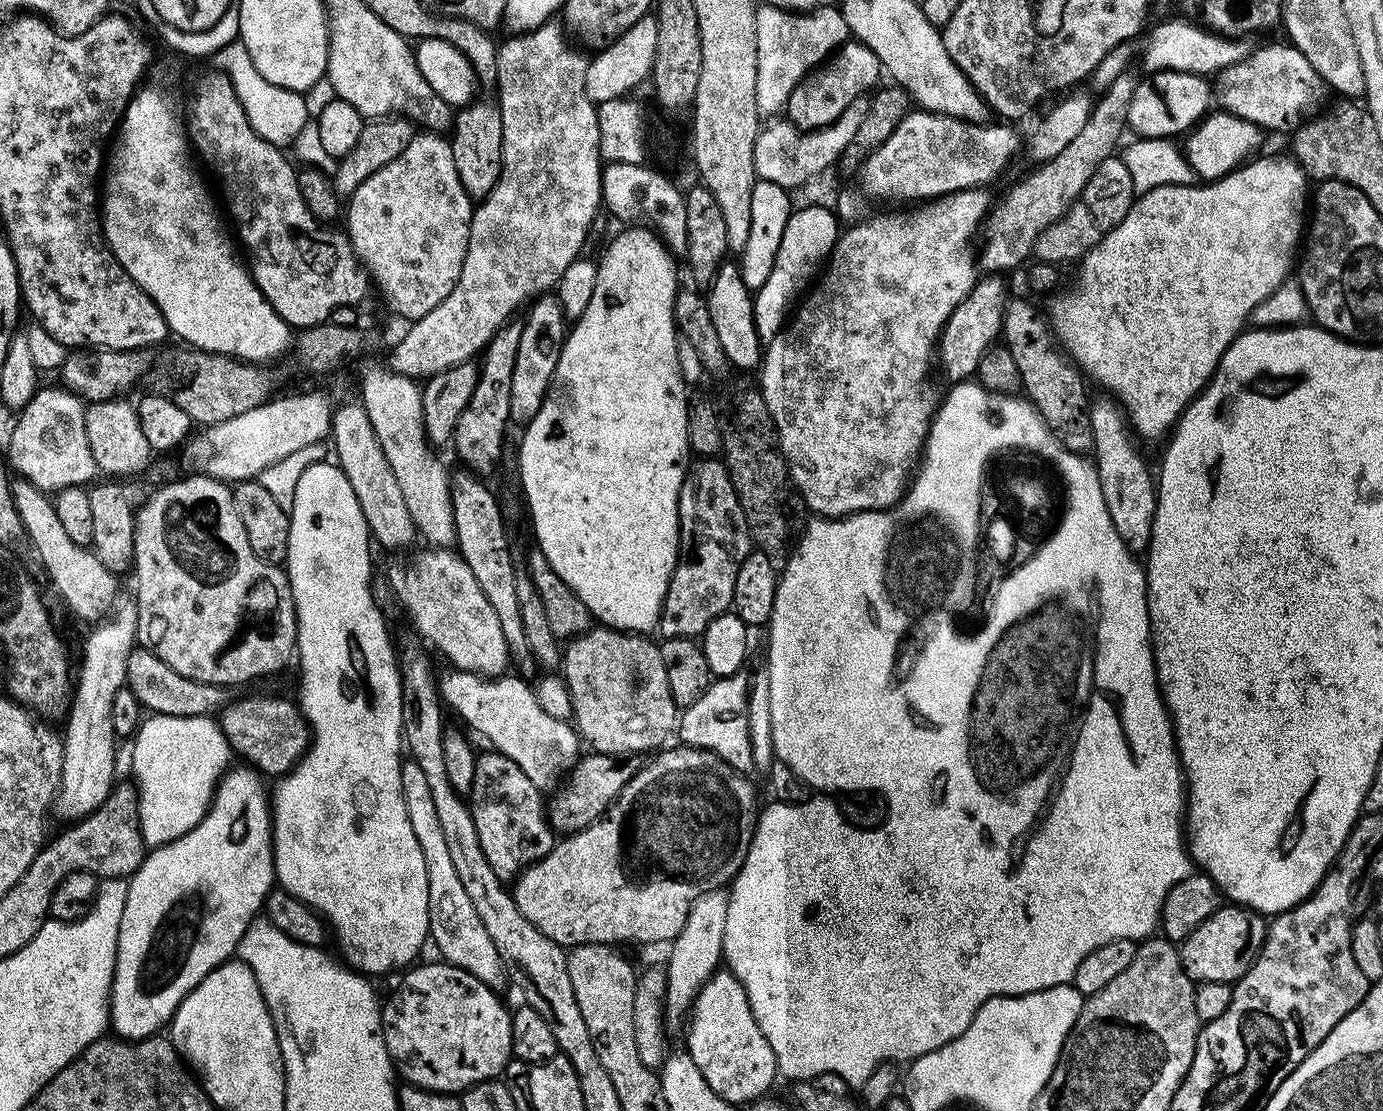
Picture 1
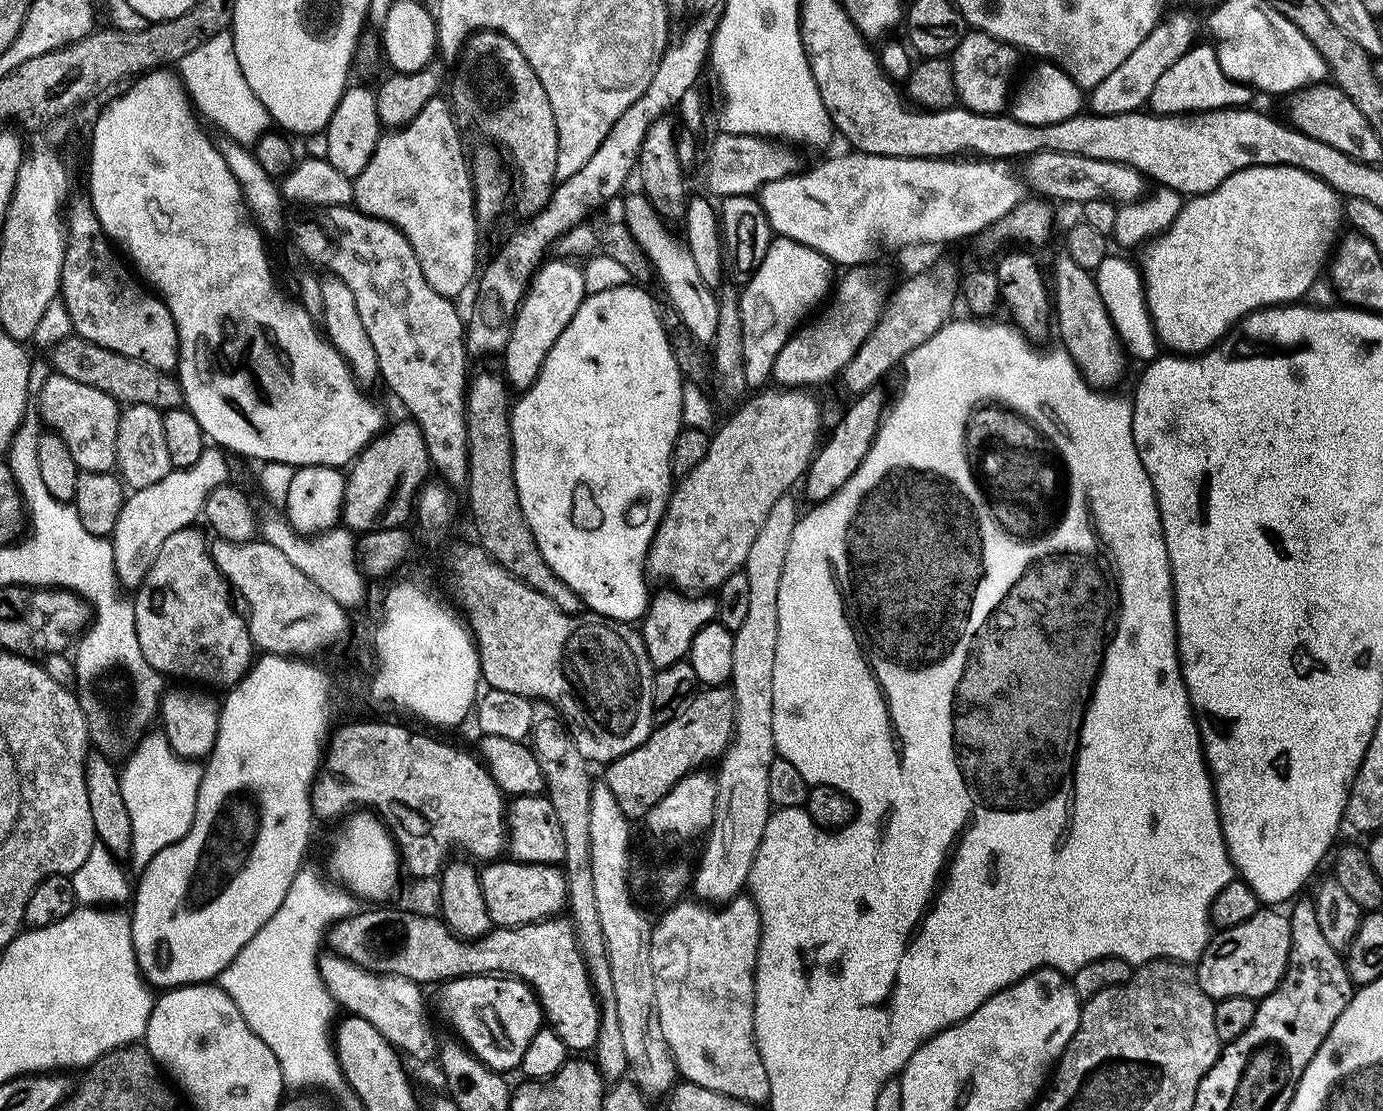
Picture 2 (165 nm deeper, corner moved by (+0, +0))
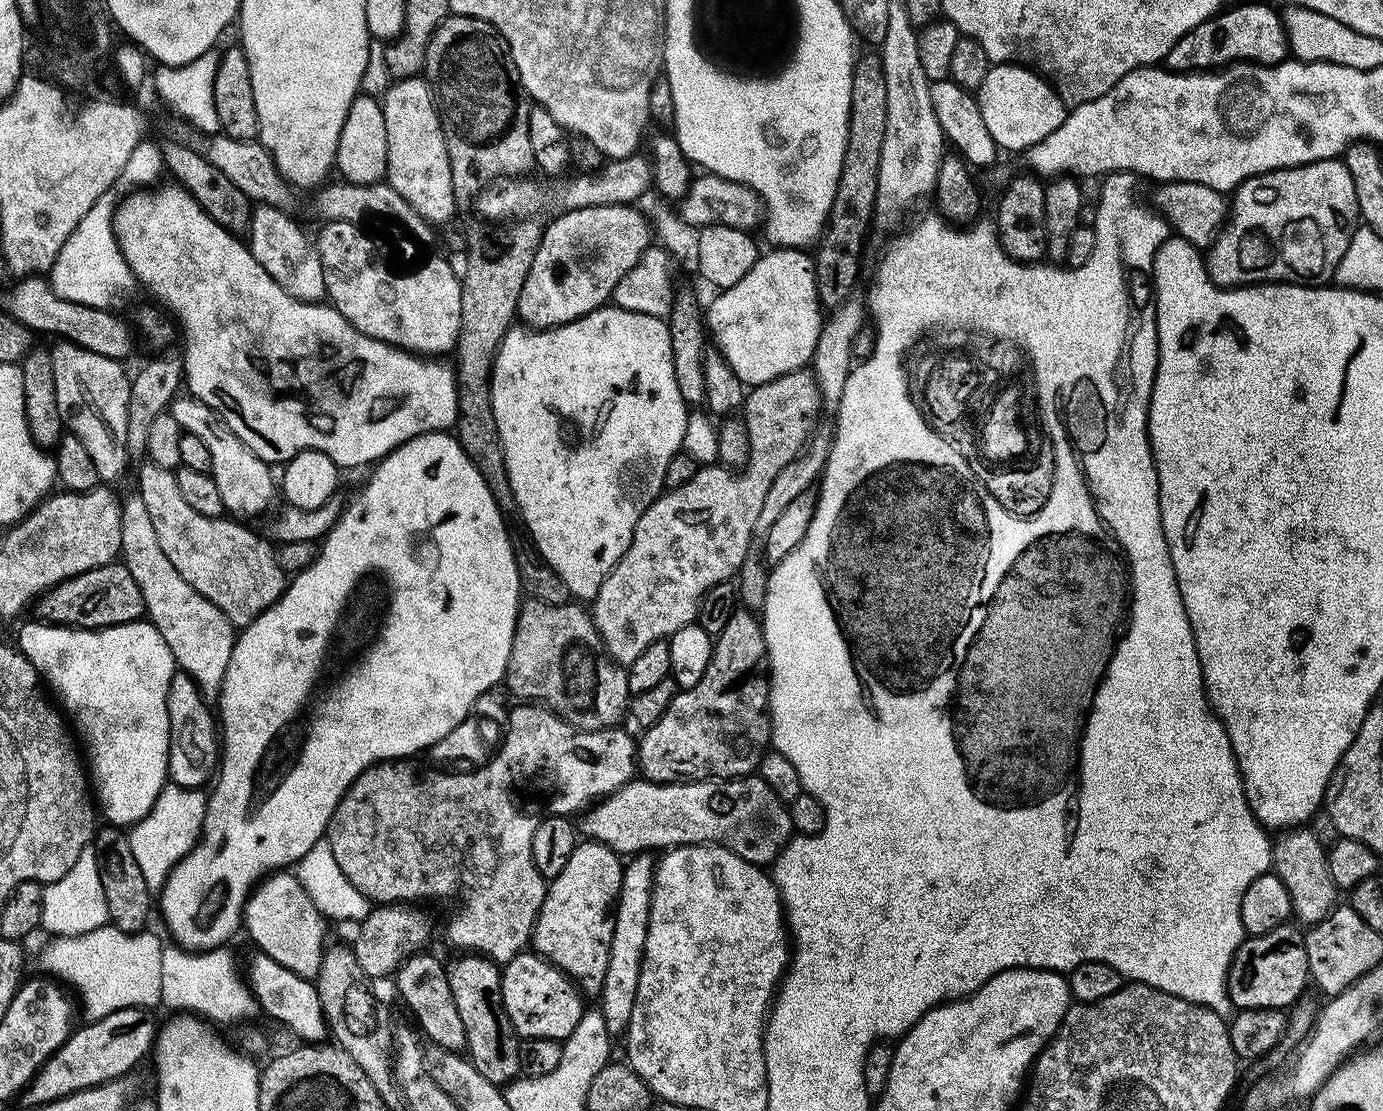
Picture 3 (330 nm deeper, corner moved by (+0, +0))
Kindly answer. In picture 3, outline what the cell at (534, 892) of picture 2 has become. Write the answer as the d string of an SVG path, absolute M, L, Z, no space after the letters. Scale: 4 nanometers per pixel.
M404 904L377 905L359 923L360 928L352 949L358 964L369 979L391 977L409 956L415 956L428 944L432 936L432 924L420 906Z

